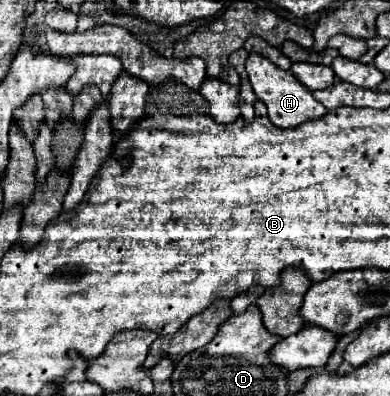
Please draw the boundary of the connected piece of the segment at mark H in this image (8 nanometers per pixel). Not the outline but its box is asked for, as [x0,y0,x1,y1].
[246,54,326,130]

